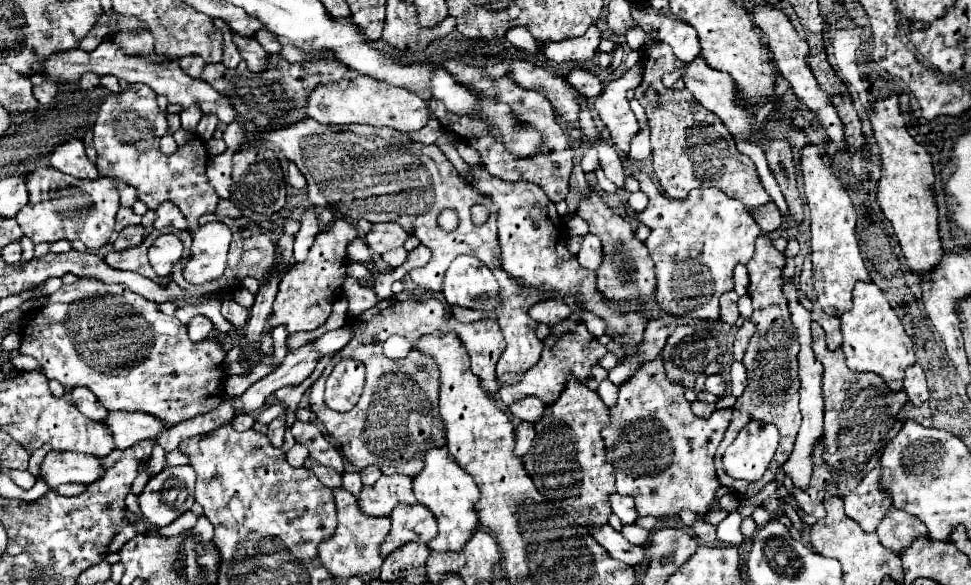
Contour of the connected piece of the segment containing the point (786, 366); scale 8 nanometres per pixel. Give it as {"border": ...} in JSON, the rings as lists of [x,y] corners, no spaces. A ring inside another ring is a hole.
{"border":[[[760,236],[756,240],[756,254],[752,256],[752,260],[748,262],[748,274],[750,274],[750,288],[748,288],[748,296],[752,298],[754,304],[754,314],[752,314],[752,322],[756,324],[756,334],[752,336],[746,354],[744,354],[744,366],[748,372],[748,386],[744,390],[744,394],[736,400],[736,404],[732,406],[732,420],[730,426],[726,430],[724,442],[718,446],[718,456],[724,454],[724,448],[728,448],[734,438],[736,438],[736,420],[738,420],[738,412],[744,412],[742,416],[746,418],[746,422],[750,420],[764,420],[774,424],[780,430],[780,446],[766,470],[766,474],[756,480],[756,482],[742,482],[742,480],[732,480],[732,478],[724,478],[720,480],[722,486],[726,486],[732,494],[740,494],[738,500],[746,500],[754,494],[758,494],[762,490],[762,486],[766,486],[768,482],[774,482],[778,468],[788,460],[786,450],[794,448],[794,438],[798,434],[798,426],[802,422],[802,414],[798,408],[798,334],[794,334],[794,324],[790,322],[790,310],[788,310],[788,302],[786,296],[782,294],[782,268],[786,264],[786,258],[782,252],[778,252],[772,244],[770,236]]]}

